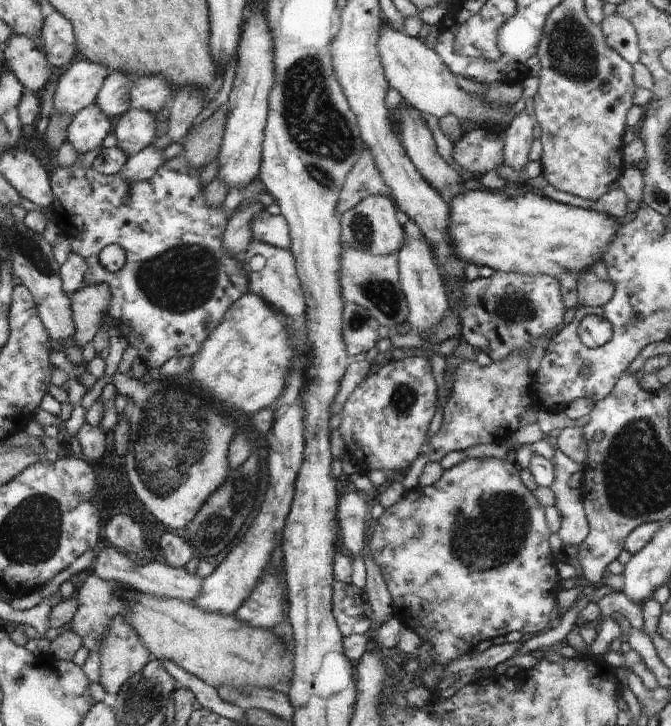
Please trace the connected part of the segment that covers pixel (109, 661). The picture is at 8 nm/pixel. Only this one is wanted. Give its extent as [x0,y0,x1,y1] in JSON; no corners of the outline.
[97,613,155,694]

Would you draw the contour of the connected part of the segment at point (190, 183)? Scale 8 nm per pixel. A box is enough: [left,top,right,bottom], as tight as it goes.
[49,155,249,370]

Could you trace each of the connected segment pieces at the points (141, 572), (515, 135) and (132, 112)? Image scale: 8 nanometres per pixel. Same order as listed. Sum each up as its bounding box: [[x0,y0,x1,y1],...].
[[92,546,202,600],[504,111,537,173],[113,109,155,156]]

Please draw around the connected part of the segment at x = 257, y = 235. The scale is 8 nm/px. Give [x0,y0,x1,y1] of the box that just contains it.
[250,211,290,251]

